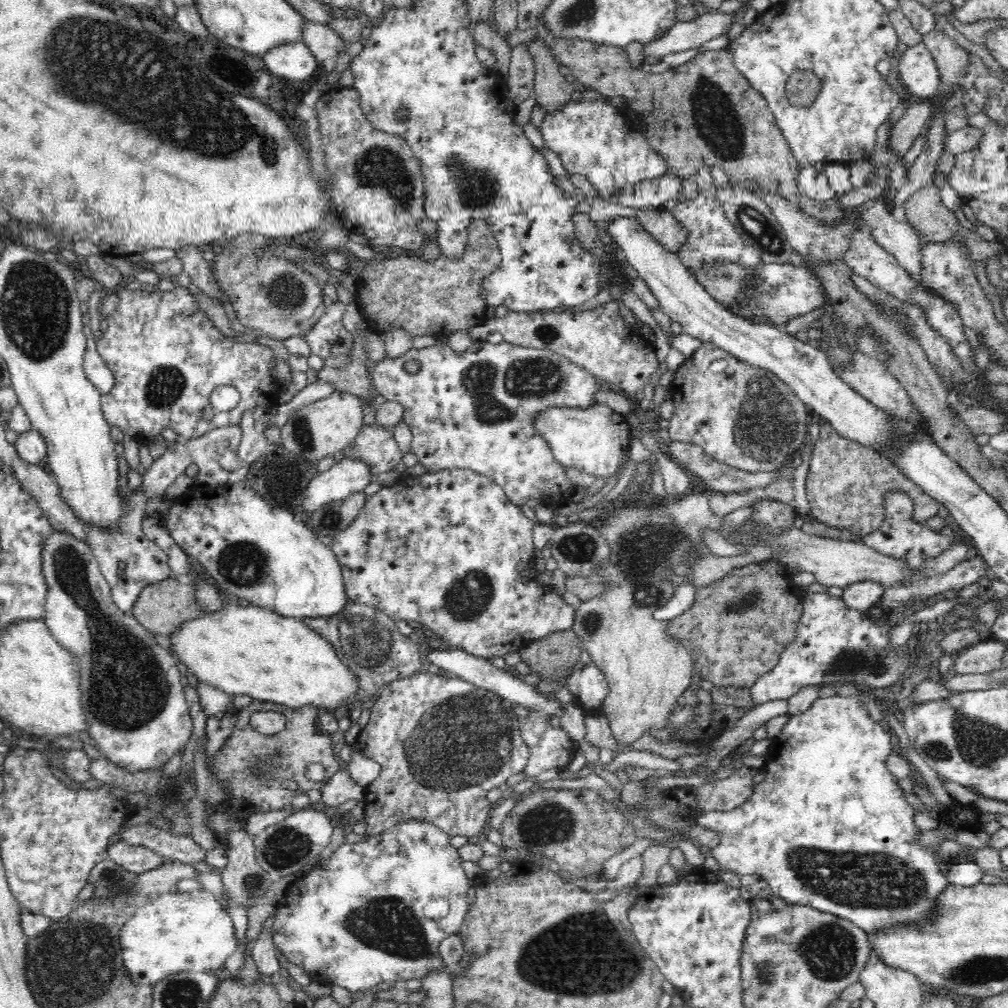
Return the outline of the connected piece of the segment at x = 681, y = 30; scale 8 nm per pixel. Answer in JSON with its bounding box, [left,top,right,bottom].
[644,13,736,60]

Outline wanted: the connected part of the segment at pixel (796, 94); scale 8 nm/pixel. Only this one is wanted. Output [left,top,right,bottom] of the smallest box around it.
[786,71,821,107]

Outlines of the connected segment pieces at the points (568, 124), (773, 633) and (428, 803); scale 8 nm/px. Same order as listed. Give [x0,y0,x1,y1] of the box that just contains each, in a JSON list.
[[539,97,666,201],[668,560,803,688],[356,672,530,836]]

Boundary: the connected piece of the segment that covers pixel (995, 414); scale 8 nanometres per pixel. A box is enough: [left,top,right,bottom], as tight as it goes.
[948,392,1007,435]

